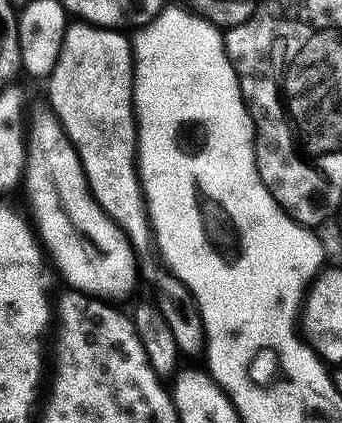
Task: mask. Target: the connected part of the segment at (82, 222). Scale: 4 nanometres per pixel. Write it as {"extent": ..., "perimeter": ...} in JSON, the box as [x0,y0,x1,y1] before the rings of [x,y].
{"extent":[21,105,141,300],"perimeter":[[[46,105],[37,107],[32,114],[30,111],[25,122],[25,141],[27,165],[21,182],[24,187],[27,185],[27,202],[31,205],[29,218],[50,265],[59,269],[60,276],[68,282],[66,285],[70,289],[78,290],[81,294],[90,294],[100,300],[129,297],[134,292],[135,285],[140,285],[141,282],[139,259],[135,249],[123,229],[104,212],[101,204],[97,204],[81,168],[81,160],[77,156],[75,146],[54,111]]]}

